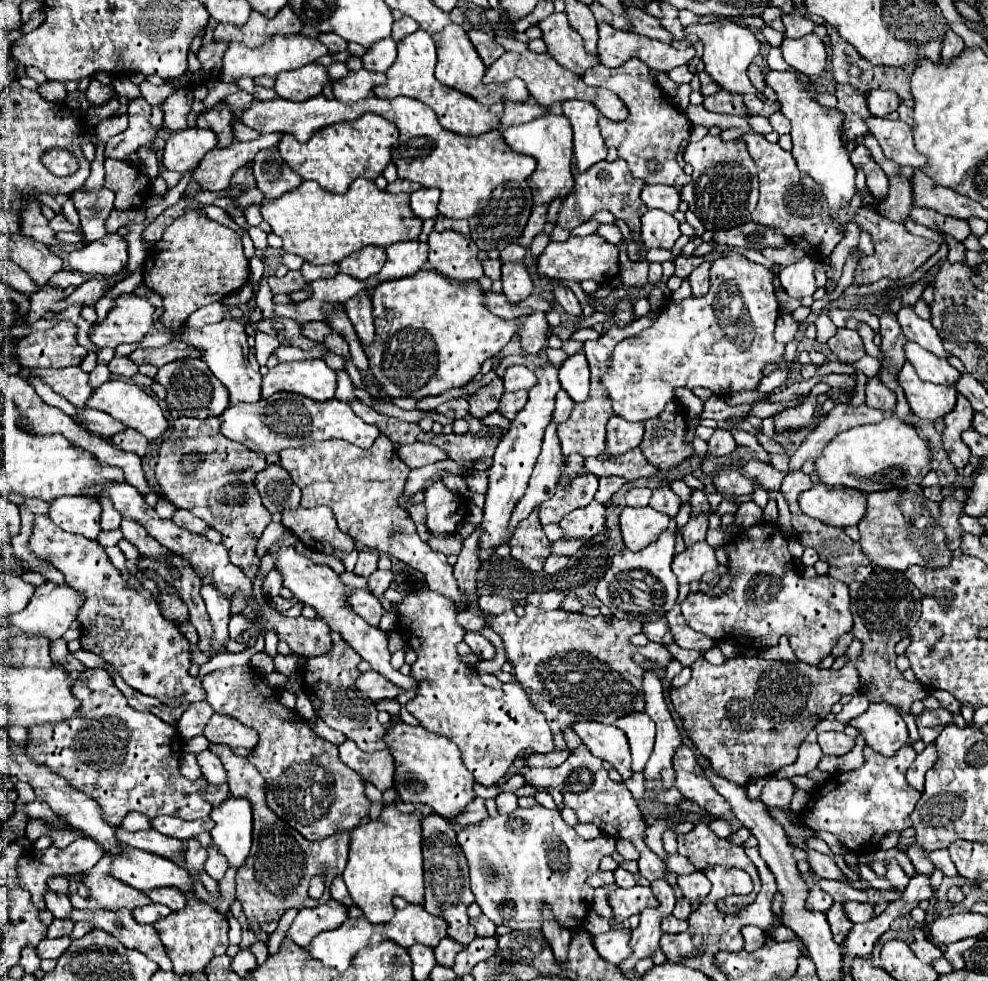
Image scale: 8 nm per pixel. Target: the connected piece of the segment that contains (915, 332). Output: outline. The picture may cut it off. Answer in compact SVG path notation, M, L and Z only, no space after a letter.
M901 306L901 310L897 312L897 320L903 328L903 334L907 340L915 340L919 346L923 346L925 350L933 352L935 356L949 356L945 350L943 350L943 342L937 334L937 330L931 326L929 320L923 320L915 314L913 306Z

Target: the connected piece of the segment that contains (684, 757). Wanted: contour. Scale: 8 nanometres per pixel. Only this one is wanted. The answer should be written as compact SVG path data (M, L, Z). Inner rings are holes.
M681 746L673 756L673 768L675 768L675 788L691 800L697 802L703 810L707 810L715 818L723 818L729 824L737 822L733 818L733 810L725 800L721 800L719 792L709 784L709 778L705 776L705 770L697 762L695 752L689 746Z

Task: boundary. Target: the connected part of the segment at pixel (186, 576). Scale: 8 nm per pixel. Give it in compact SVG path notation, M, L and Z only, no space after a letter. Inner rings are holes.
M169 554L169 560L165 562L153 562L153 560L145 560L139 558L137 560L139 570L143 568L153 568L165 582L169 582L171 586L175 586L181 594L181 600L187 604L189 608L189 620L193 622L193 626L199 632L199 650L207 654L209 650L209 638L211 638L211 622L205 610L205 602L201 598L201 578L193 572L193 568L177 554Z

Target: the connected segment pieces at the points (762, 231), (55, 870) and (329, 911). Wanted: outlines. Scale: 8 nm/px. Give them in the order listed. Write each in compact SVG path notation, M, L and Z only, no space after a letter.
M745 222L745 224L739 224L737 228L715 232L715 242L737 246L737 248L747 248L747 250L779 248L779 246L789 244L789 240L785 240L781 230L765 228L763 224L757 224L757 222Z
M77 838L75 842L71 842L67 848L59 850L55 846L47 848L47 850L33 850L21 856L19 860L19 878L21 878L21 886L25 890L31 892L33 896L33 904L37 910L45 910L45 892L47 892L47 880L53 876L67 876L67 874L75 874L75 872L85 872L89 868L93 868L101 856L105 852L101 850L101 846L93 844L91 838Z
M329 900L321 906L299 910L297 918L285 932L285 938L293 940L297 946L305 948L305 944L309 944L309 940L313 936L317 936L323 930L333 930L333 928L341 926L341 922L345 922L345 920L347 920L347 906L343 906L335 900Z

